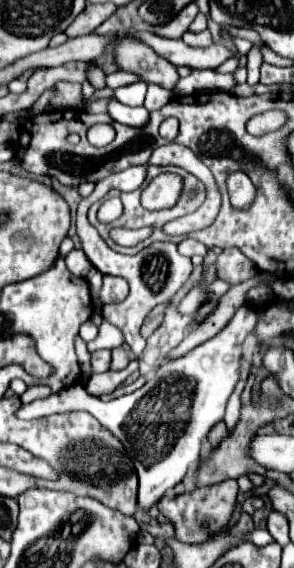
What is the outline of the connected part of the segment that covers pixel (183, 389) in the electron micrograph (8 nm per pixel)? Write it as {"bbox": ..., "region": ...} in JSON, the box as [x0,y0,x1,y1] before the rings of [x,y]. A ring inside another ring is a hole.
{"bbox":[17,306,259,510],"region":[[[241,306],[233,320],[215,338],[199,344],[177,360],[163,362],[157,374],[131,394],[113,400],[101,400],[87,394],[81,384],[75,384],[59,394],[23,404],[17,414],[21,420],[35,420],[41,416],[73,410],[83,410],[95,416],[131,456],[139,476],[137,502],[141,508],[149,510],[169,488],[175,488],[183,480],[191,466],[199,464],[207,434],[217,422],[223,420],[227,400],[239,382],[241,344],[245,336],[255,330],[257,322],[259,312],[251,306]]]}

